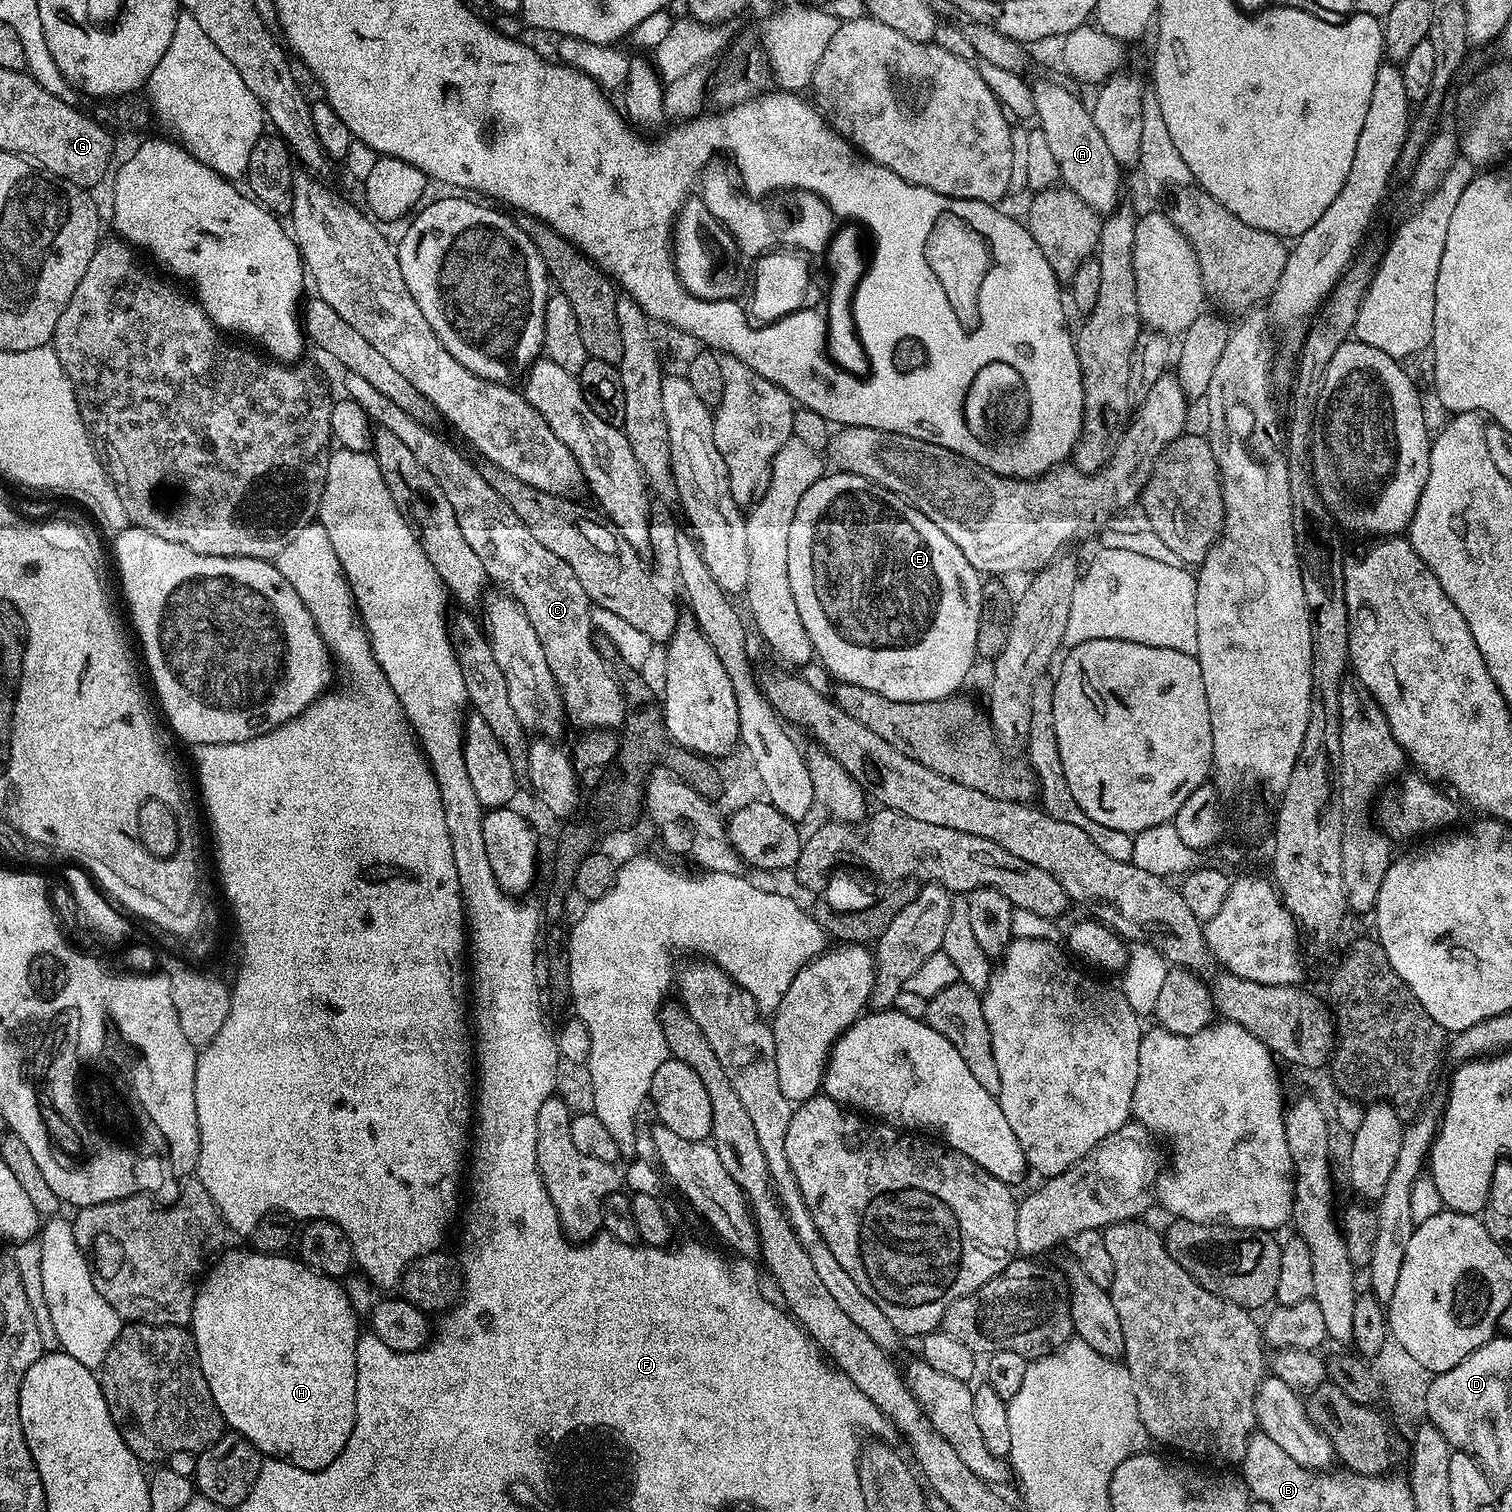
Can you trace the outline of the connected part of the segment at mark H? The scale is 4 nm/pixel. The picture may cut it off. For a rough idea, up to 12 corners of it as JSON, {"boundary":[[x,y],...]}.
{"boundary":[[225,1251],[190,1331],[231,1431],[302,1472],[352,1433],[356,1312]]}

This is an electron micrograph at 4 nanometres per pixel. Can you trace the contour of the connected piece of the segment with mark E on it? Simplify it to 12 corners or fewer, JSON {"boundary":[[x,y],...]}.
{"boundary":[[853,472],[786,570],[837,681],[944,702],[984,597],[966,554]]}

